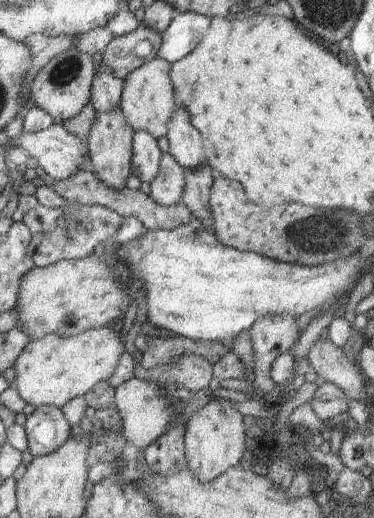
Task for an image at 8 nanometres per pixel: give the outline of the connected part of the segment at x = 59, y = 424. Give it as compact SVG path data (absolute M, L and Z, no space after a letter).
M52 405L36 407L23 426L28 449L34 457L55 451L68 438L71 430L71 424L62 411Z

